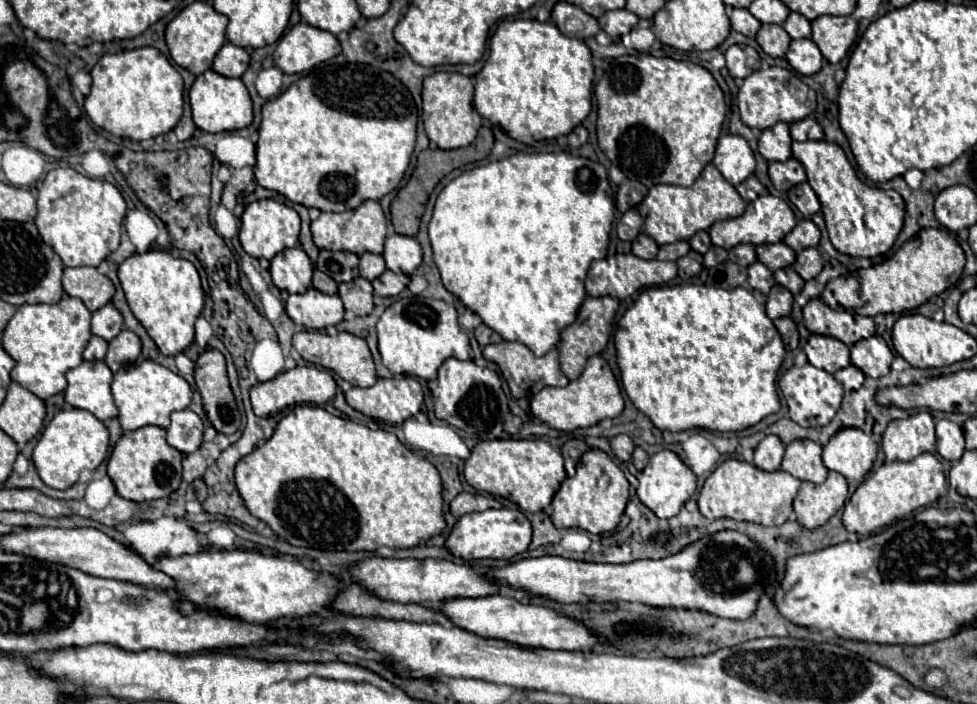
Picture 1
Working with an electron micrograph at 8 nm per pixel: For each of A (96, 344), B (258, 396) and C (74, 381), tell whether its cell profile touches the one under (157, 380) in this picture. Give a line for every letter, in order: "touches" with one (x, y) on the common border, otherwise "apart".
A: apart
B: apart
C: touches (112, 396)

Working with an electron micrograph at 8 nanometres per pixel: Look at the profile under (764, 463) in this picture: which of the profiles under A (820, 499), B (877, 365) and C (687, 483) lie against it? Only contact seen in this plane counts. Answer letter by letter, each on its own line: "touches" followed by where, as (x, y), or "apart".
A: apart
B: apart
C: apart

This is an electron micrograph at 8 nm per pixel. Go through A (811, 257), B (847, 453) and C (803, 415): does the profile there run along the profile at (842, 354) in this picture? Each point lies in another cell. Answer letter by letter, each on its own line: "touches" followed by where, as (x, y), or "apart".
A: apart
B: apart
C: touches (820, 368)

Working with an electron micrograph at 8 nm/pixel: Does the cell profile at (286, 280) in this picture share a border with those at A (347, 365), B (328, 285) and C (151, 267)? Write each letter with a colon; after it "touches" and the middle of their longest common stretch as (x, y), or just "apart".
A: apart
B: touches (311, 276)
C: apart

